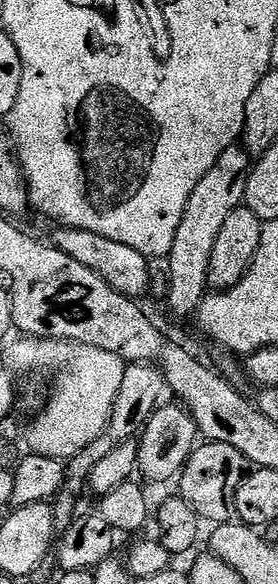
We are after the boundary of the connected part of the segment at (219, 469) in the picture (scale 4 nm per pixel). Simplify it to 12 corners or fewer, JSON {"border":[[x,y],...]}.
{"border":[[201,442],[180,469],[179,495],[213,526],[236,517],[246,458]]}

